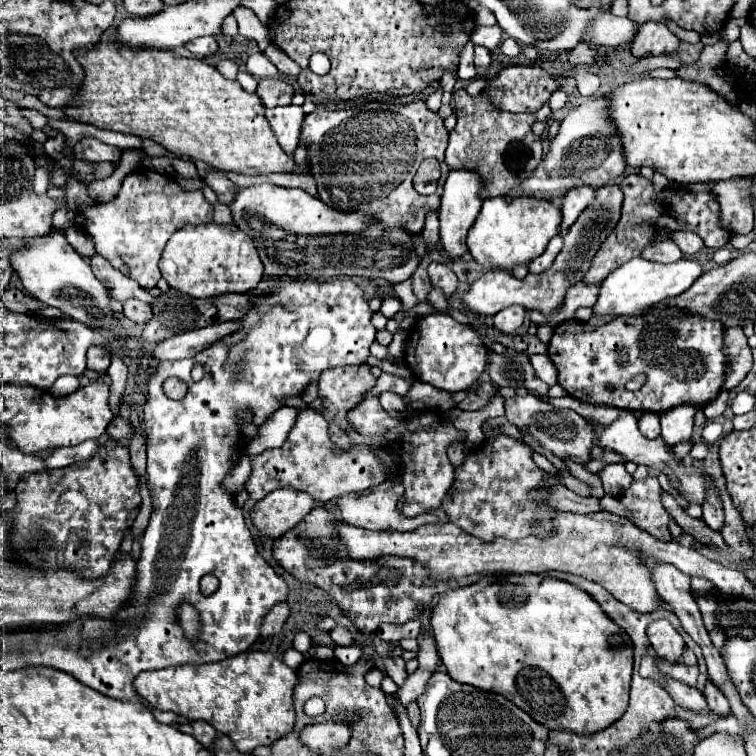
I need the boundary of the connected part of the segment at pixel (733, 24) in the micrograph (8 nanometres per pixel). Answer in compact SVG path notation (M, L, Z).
M730 17L730 19L728 19L728 23L726 23L726 33L724 33L724 37L726 37L728 43L730 43L730 37L738 37L738 35L740 35L742 25L748 25L748 19L746 19L746 17L740 17L740 19Z

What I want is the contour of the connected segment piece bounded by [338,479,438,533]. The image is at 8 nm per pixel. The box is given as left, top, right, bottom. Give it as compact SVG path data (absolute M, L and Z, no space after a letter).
M388 479L382 485L376 485L374 493L372 491L366 491L366 493L348 493L348 495L340 497L338 499L338 509L340 509L342 521L346 521L348 525L354 525L354 527L370 529L370 531L394 529L394 531L402 531L404 533L404 531L414 531L414 529L418 529L424 523L438 523L438 517L430 515L430 513L424 513L424 515L418 515L418 517L412 517L412 519L404 517L396 509L396 503L398 503L400 497L402 497L402 483L398 479Z

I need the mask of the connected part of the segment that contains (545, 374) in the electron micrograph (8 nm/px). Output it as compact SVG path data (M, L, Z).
M532 355L532 357L530 357L530 361L534 363L536 375L538 375L544 383L548 383L550 387L552 387L552 385L556 385L558 373L556 373L556 369L554 369L554 365L552 365L552 361L550 361L550 357L548 357L548 355Z

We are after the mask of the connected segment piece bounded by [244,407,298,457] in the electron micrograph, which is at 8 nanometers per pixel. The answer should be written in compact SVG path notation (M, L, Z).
M282 407L274 411L264 425L258 427L258 435L252 439L246 439L246 453L244 455L260 455L266 449L282 447L282 443L288 437L288 431L296 423L296 409L292 407Z

